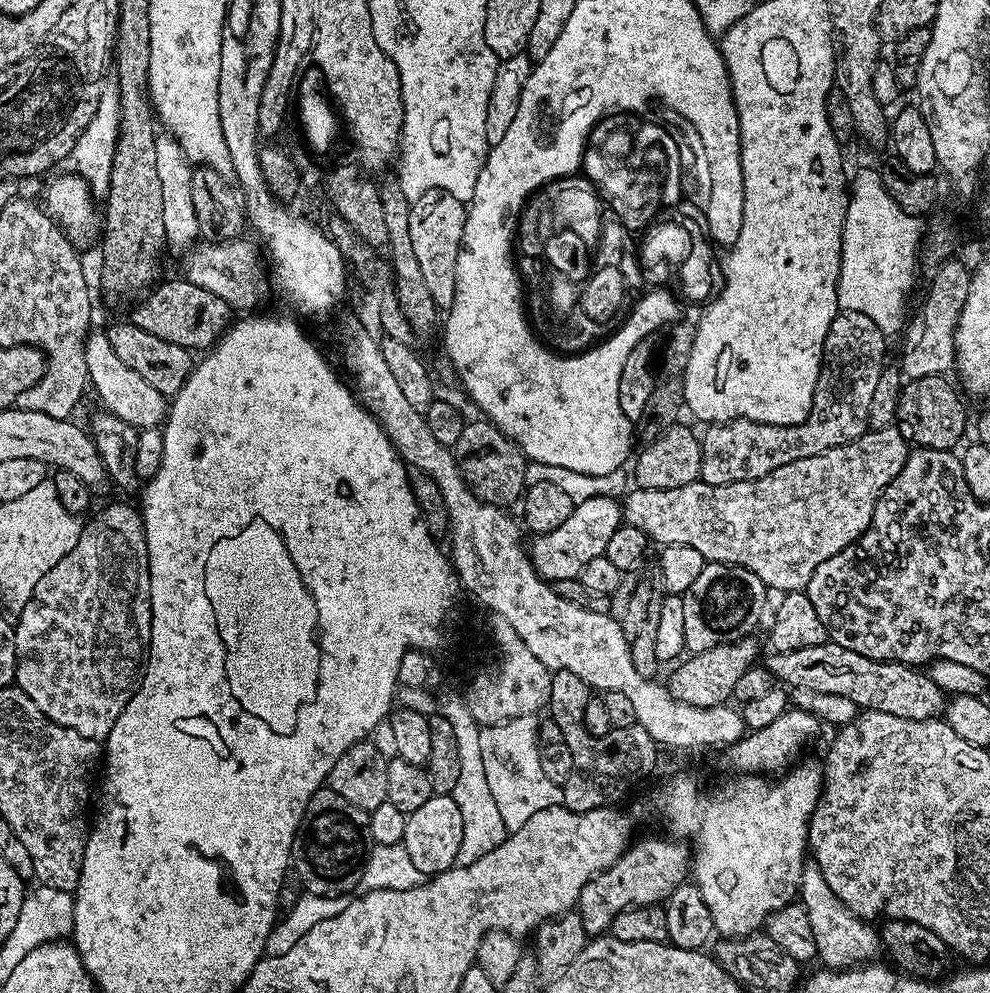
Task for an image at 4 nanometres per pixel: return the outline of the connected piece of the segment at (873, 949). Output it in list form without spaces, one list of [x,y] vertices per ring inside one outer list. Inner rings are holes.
[[[815,862],[805,863],[804,873],[798,889],[799,903],[810,918],[810,930],[814,930],[816,955],[819,963],[828,970],[847,970],[858,968],[877,959],[881,955],[879,931],[869,921],[855,916],[844,903],[826,886],[826,878],[822,878],[822,870]]]

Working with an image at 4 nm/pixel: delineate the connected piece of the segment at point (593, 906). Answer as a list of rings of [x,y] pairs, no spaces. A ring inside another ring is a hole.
[[[664,836],[637,839],[628,845],[618,862],[614,862],[614,866],[602,870],[589,884],[582,886],[578,911],[582,918],[582,926],[589,937],[595,938],[607,933],[614,918],[618,918],[622,910],[651,904],[663,905],[670,898],[670,894],[674,894],[677,886],[689,879],[689,849],[679,839]]]

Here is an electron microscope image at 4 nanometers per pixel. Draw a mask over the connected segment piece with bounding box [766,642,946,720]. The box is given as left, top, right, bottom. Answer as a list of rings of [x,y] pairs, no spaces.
[[[831,642],[806,646],[803,650],[772,652],[769,657],[766,667],[781,685],[792,690],[805,688],[822,694],[840,694],[850,698],[860,710],[894,714],[894,718],[935,720],[946,708],[943,689],[931,680],[927,671],[911,664],[866,658],[855,650],[846,650],[846,646]]]

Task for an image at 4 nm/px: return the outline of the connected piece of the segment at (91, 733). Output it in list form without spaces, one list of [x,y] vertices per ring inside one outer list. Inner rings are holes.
[[[112,504],[104,508],[89,524],[80,529],[77,545],[49,573],[45,575],[30,596],[30,600],[14,620],[16,626],[16,645],[18,646],[18,666],[16,667],[15,687],[20,688],[58,726],[66,726],[70,730],[78,730],[82,738],[107,741],[110,730],[114,730],[114,722],[118,722],[118,714],[126,710],[137,688],[140,686],[142,673],[146,667],[148,647],[152,641],[152,599],[150,598],[150,570],[148,569],[148,551],[146,550],[146,534],[144,524],[140,521],[139,511],[128,504]]]

